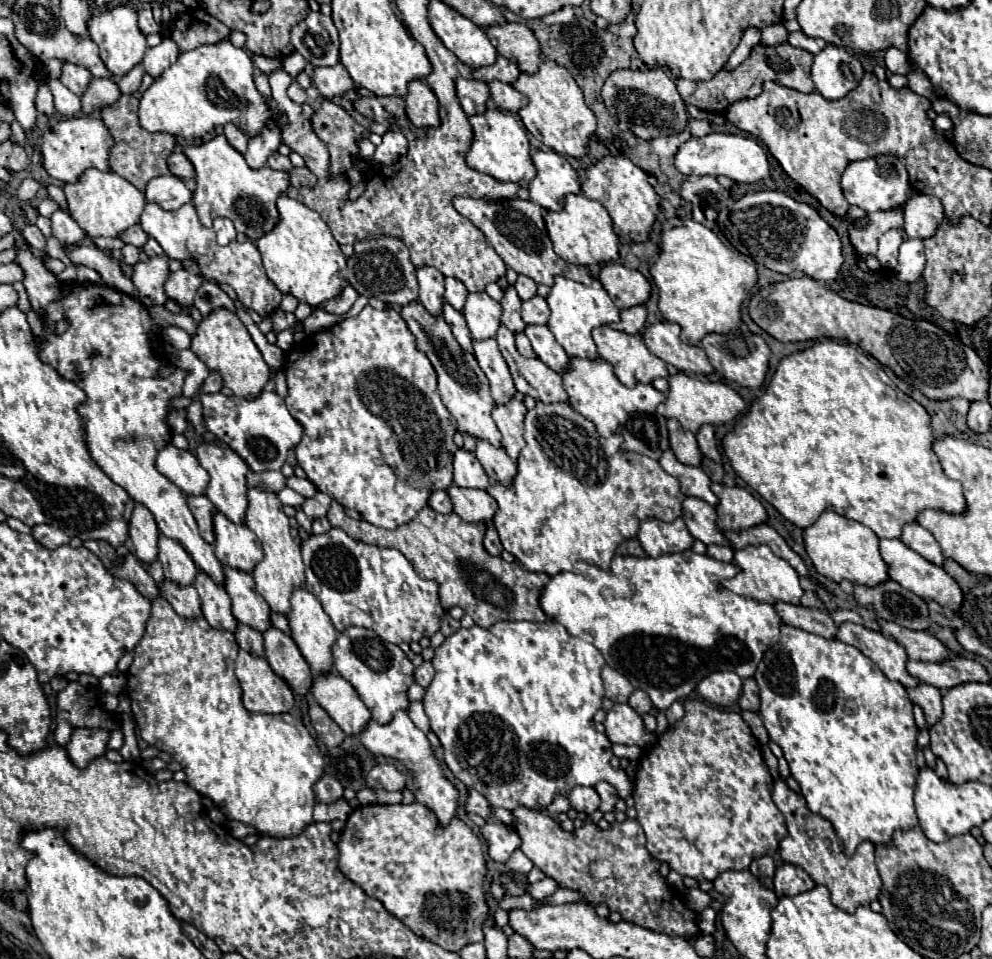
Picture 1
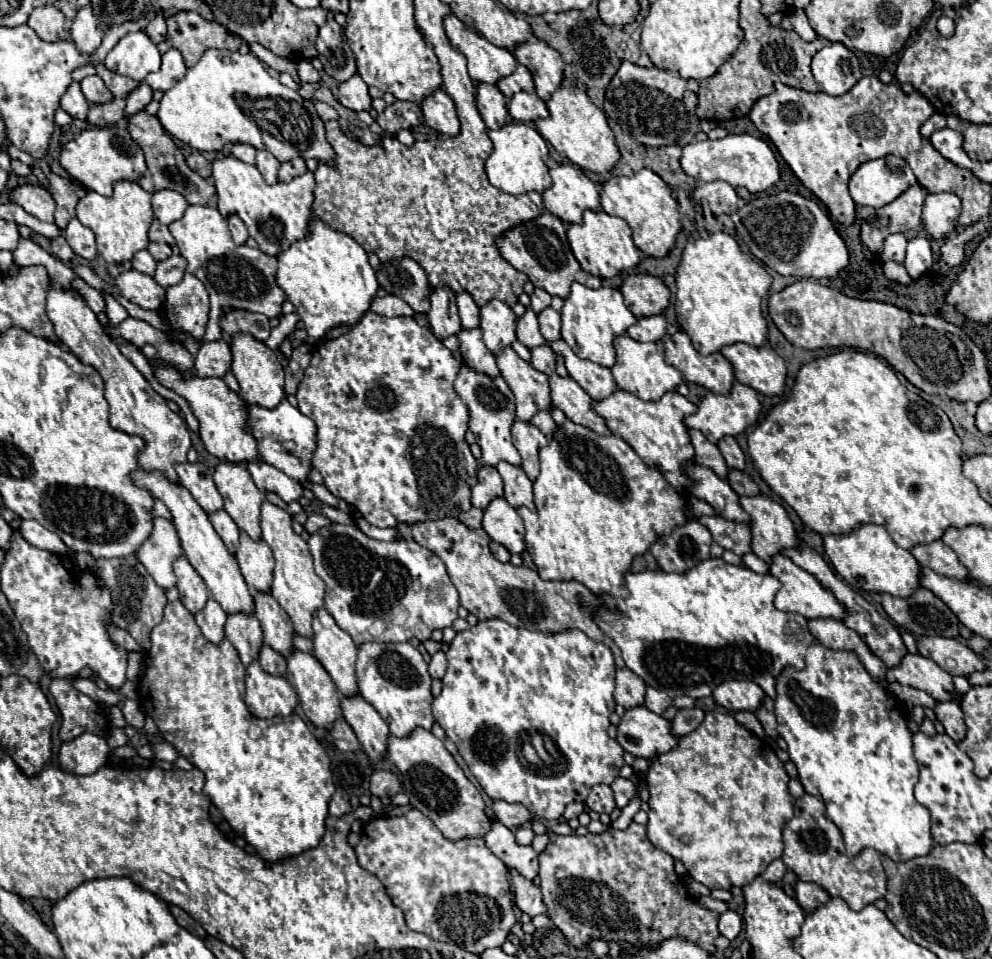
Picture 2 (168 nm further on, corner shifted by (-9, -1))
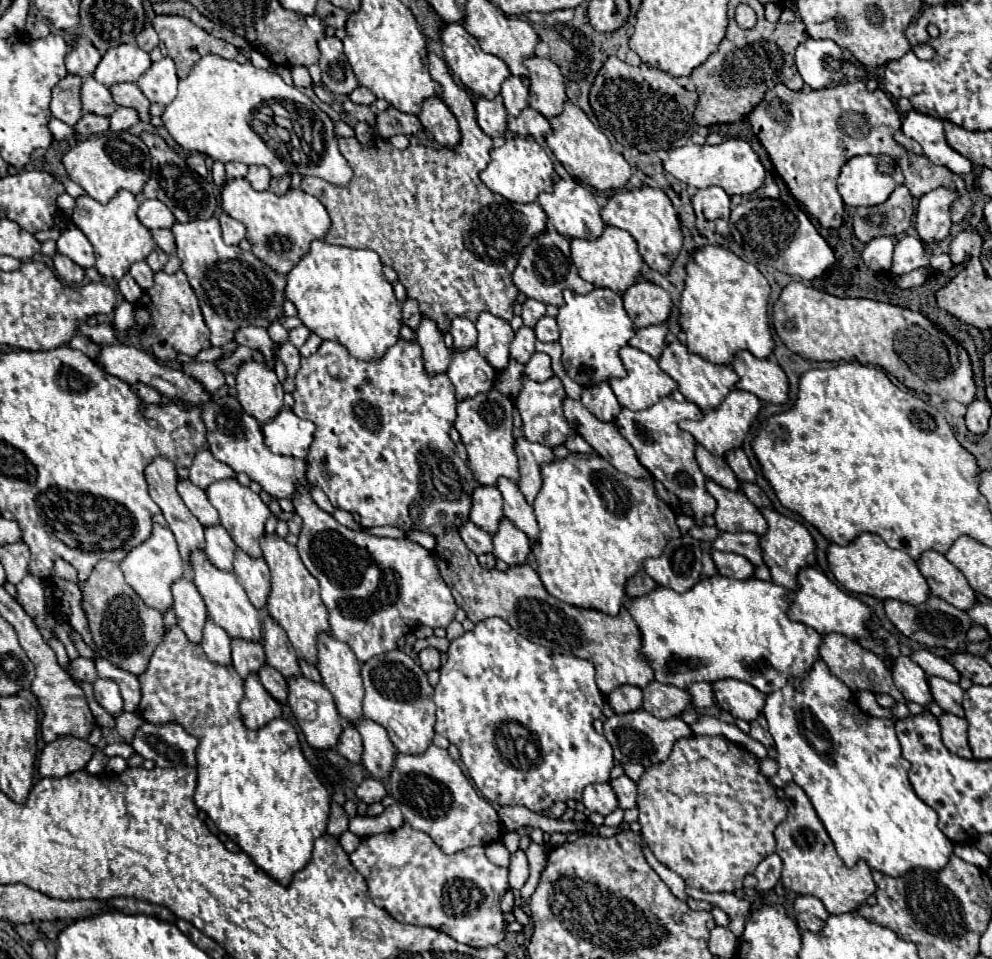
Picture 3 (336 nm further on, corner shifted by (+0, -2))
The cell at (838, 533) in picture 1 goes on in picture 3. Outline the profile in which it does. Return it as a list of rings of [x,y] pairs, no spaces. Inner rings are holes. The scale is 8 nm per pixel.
[[[864,532],[848,546],[830,544],[828,548],[828,562],[830,570],[836,580],[854,594],[870,594],[880,600],[900,600],[908,604],[922,604],[930,596],[930,588],[926,578],[920,574],[918,564],[902,550],[892,550],[884,544],[884,540],[876,534]]]

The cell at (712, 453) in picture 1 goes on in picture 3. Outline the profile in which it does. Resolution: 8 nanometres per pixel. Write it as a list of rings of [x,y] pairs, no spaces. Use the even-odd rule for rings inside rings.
[[[732,450],[726,456],[726,462],[730,464],[730,468],[734,470],[734,474],[742,480],[742,482],[754,482],[756,480],[756,472],[750,466],[750,460],[746,458],[746,454],[742,450]]]

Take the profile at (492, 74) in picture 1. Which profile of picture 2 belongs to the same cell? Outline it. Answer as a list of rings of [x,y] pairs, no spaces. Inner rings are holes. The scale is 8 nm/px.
[[[517,65],[517,69],[507,75],[507,77],[501,77],[497,81],[497,87],[501,89],[501,93],[505,97],[511,97],[513,93],[517,91],[527,91],[527,93],[535,93],[535,85],[533,85],[533,75],[529,73],[527,67],[523,65]]]

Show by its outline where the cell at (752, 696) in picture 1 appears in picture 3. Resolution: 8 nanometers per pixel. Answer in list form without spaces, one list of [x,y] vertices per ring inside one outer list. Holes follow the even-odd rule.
[[[762,714],[754,722],[750,722],[750,736],[754,740],[758,740],[760,744],[764,744],[766,748],[772,748],[774,746],[774,740],[772,740],[768,728],[766,728],[766,720],[764,720]]]

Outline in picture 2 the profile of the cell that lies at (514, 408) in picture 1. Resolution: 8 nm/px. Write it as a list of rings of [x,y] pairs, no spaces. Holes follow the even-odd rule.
[[[515,419],[513,427],[511,427],[511,433],[513,433],[513,443],[523,457],[521,467],[527,473],[527,477],[533,481],[539,475],[537,451],[541,447],[541,443],[547,443],[547,437],[535,425],[531,425],[527,421],[521,421],[521,419]]]

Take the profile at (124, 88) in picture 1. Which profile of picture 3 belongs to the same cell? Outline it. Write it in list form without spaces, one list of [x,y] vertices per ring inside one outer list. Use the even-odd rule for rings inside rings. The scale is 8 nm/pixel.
[[[118,108],[110,116],[110,130],[112,132],[122,132],[122,130],[128,130],[128,128],[136,126],[138,122],[140,122],[140,118],[136,116],[136,112],[132,112],[132,108]]]

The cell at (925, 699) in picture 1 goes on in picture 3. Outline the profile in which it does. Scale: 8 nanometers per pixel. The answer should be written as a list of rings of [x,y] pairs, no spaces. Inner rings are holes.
[[[944,714],[938,720],[940,720],[940,726],[942,726],[944,746],[950,752],[954,752],[962,758],[974,760],[970,744],[968,744],[968,722],[964,718],[958,718],[958,716],[952,716],[952,714]]]

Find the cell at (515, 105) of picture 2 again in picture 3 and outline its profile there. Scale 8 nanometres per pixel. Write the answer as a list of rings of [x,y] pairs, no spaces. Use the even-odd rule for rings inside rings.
[[[532,108],[520,112],[518,118],[510,118],[508,130],[516,136],[530,136],[530,138],[544,138],[548,132],[552,132],[550,122]]]

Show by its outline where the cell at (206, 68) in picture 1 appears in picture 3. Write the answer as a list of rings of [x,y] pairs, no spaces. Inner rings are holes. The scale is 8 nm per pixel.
[[[208,54],[208,56],[204,56],[194,68],[192,68],[192,72],[184,78],[184,80],[180,80],[178,82],[178,96],[166,106],[166,112],[162,114],[162,118],[164,118],[164,126],[168,128],[168,132],[170,132],[170,136],[184,148],[184,150],[190,150],[190,152],[202,152],[202,154],[208,154],[212,160],[218,160],[218,162],[244,162],[244,164],[264,164],[264,166],[268,166],[268,170],[270,170],[270,174],[274,176],[274,178],[282,178],[282,176],[286,176],[286,174],[302,174],[302,176],[316,176],[316,178],[322,178],[322,180],[326,180],[326,182],[330,182],[330,184],[334,184],[334,186],[346,186],[350,180],[352,180],[352,168],[350,168],[350,164],[346,162],[346,158],[340,154],[340,150],[338,150],[338,136],[336,136],[336,132],[334,132],[334,122],[330,124],[330,120],[326,120],[328,116],[322,116],[322,112],[320,112],[320,108],[308,98],[308,96],[304,96],[298,88],[294,88],[294,86],[288,86],[276,72],[270,72],[270,70],[260,70],[260,68],[254,68],[250,62],[246,62],[246,64],[238,64],[236,60],[226,60],[226,58],[220,58],[220,56],[216,56],[216,54]],[[282,140],[314,140],[314,142],[308,142],[308,152],[306,152],[306,156],[302,156],[300,158],[300,162],[296,164],[296,162],[286,162],[286,156],[290,158],[290,154],[286,154],[284,152],[284,148],[286,148],[286,144],[282,144]]]

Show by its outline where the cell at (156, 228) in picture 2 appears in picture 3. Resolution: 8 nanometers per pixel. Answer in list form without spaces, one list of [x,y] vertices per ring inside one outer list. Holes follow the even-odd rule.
[[[152,230],[152,236],[154,236],[154,242],[158,244],[158,248],[162,248],[166,254],[176,252],[176,242],[174,242],[172,230]]]

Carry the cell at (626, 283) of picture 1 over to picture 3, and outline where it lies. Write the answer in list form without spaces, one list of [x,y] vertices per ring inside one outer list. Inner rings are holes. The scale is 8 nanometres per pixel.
[[[640,280],[624,292],[624,308],[636,328],[664,324],[672,310],[670,294],[654,282]]]

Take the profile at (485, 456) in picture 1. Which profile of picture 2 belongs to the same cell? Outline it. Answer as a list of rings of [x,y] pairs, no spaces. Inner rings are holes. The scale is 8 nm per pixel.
[[[499,461],[495,469],[503,477],[507,503],[513,505],[513,507],[525,505],[525,507],[533,509],[533,487],[531,487],[533,483],[525,475],[525,471],[521,467],[511,465],[511,463],[505,463],[505,461]]]

